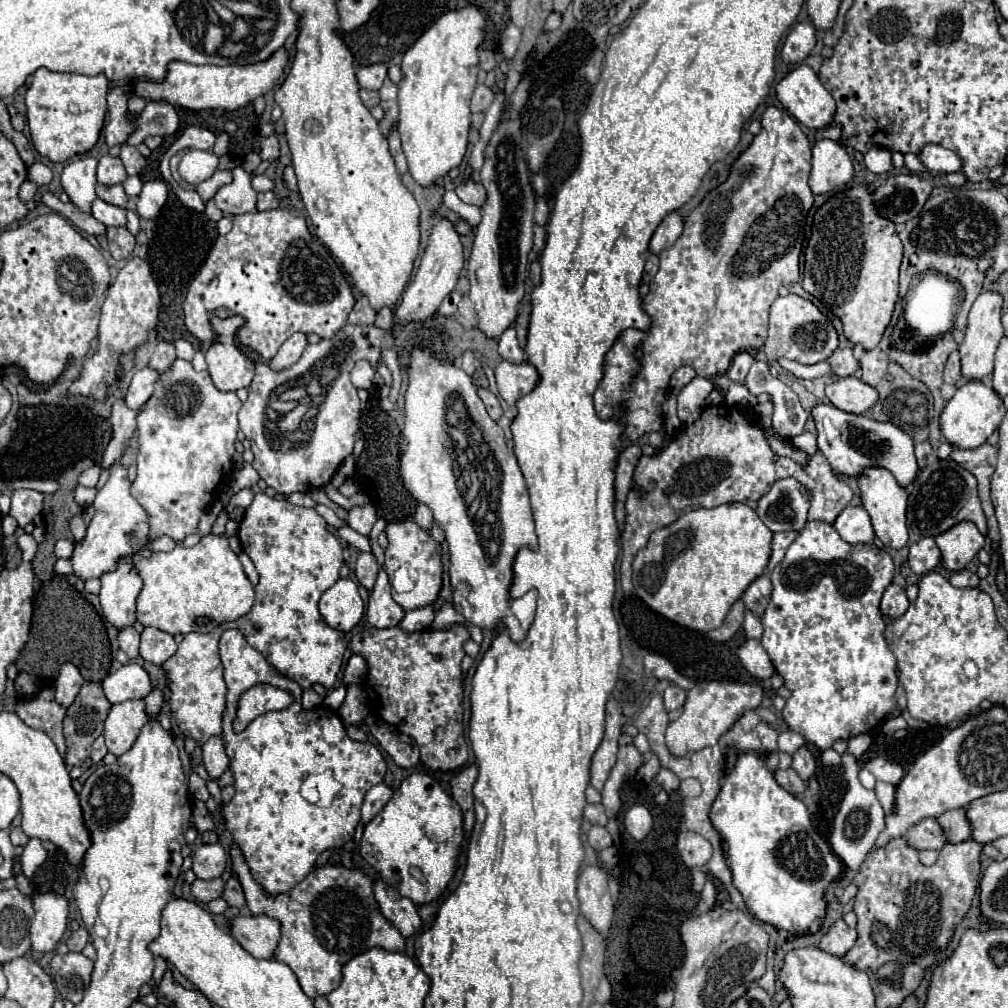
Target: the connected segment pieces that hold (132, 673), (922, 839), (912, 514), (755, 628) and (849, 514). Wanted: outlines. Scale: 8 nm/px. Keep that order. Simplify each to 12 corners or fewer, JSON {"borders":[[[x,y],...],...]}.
{"borders":[[[130,661],[108,675],[102,687],[110,703],[144,699],[152,681]],[[932,817],[906,833],[916,849],[940,851],[948,843]],[[930,461],[908,495],[908,525],[936,537],[960,521],[986,535],[976,479]],[[750,611],[744,617],[748,639],[760,639],[764,631],[760,619]],[[846,507],[834,529],[850,543],[872,543],[870,515]]]}

